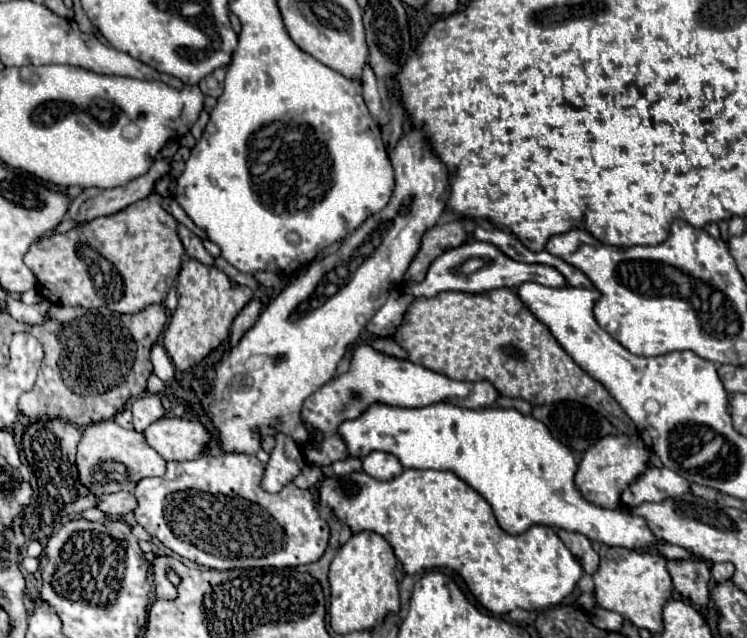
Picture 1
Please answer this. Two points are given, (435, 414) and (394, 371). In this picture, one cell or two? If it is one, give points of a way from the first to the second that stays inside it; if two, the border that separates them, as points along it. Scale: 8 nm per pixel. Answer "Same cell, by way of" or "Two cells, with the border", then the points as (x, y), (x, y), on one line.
Two cells, with the border (371, 404), (373, 402), (382, 402), (389, 406), (420, 408), (436, 404), (437, 402), (449, 401), (455, 406), (475, 410)

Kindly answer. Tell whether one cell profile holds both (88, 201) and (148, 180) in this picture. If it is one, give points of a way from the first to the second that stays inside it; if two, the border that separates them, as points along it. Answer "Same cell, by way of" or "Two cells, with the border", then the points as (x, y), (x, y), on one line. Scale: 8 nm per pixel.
Same cell, by way of (104, 208)

